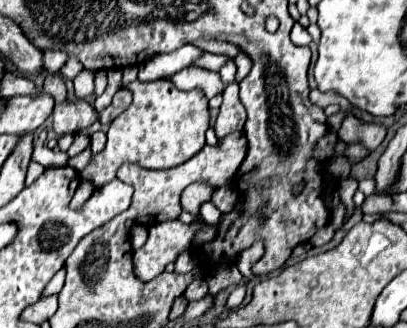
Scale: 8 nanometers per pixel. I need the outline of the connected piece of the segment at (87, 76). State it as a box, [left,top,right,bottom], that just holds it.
[74,69,97,98]

